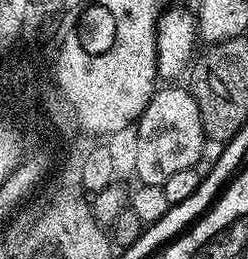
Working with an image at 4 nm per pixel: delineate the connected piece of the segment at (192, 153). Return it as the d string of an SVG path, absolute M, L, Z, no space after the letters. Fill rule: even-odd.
M158 87L149 99L149 105L141 111L136 121L137 141L133 144L133 168L137 171L137 180L142 184L164 185L171 174L179 170L196 168L202 162L201 151L207 145L199 106L188 87Z

